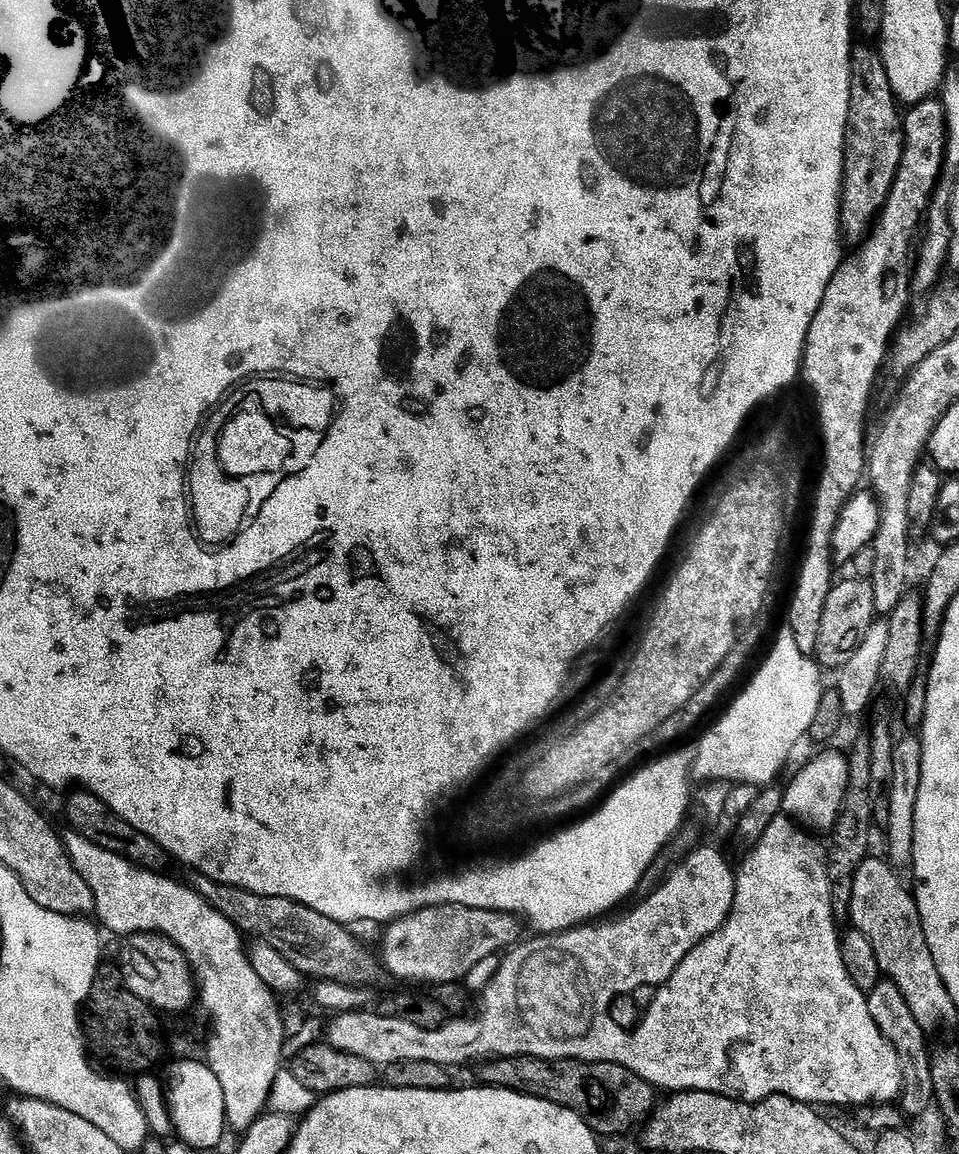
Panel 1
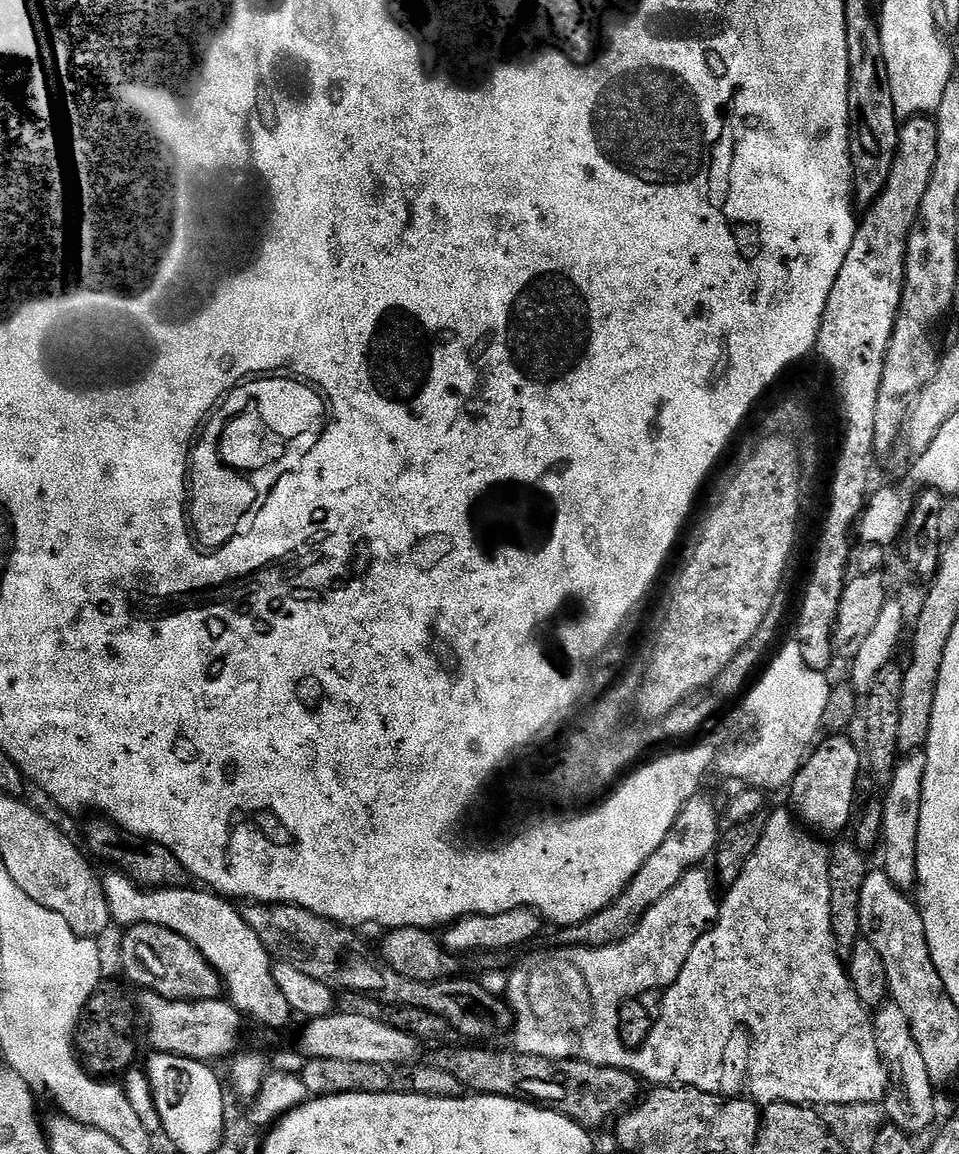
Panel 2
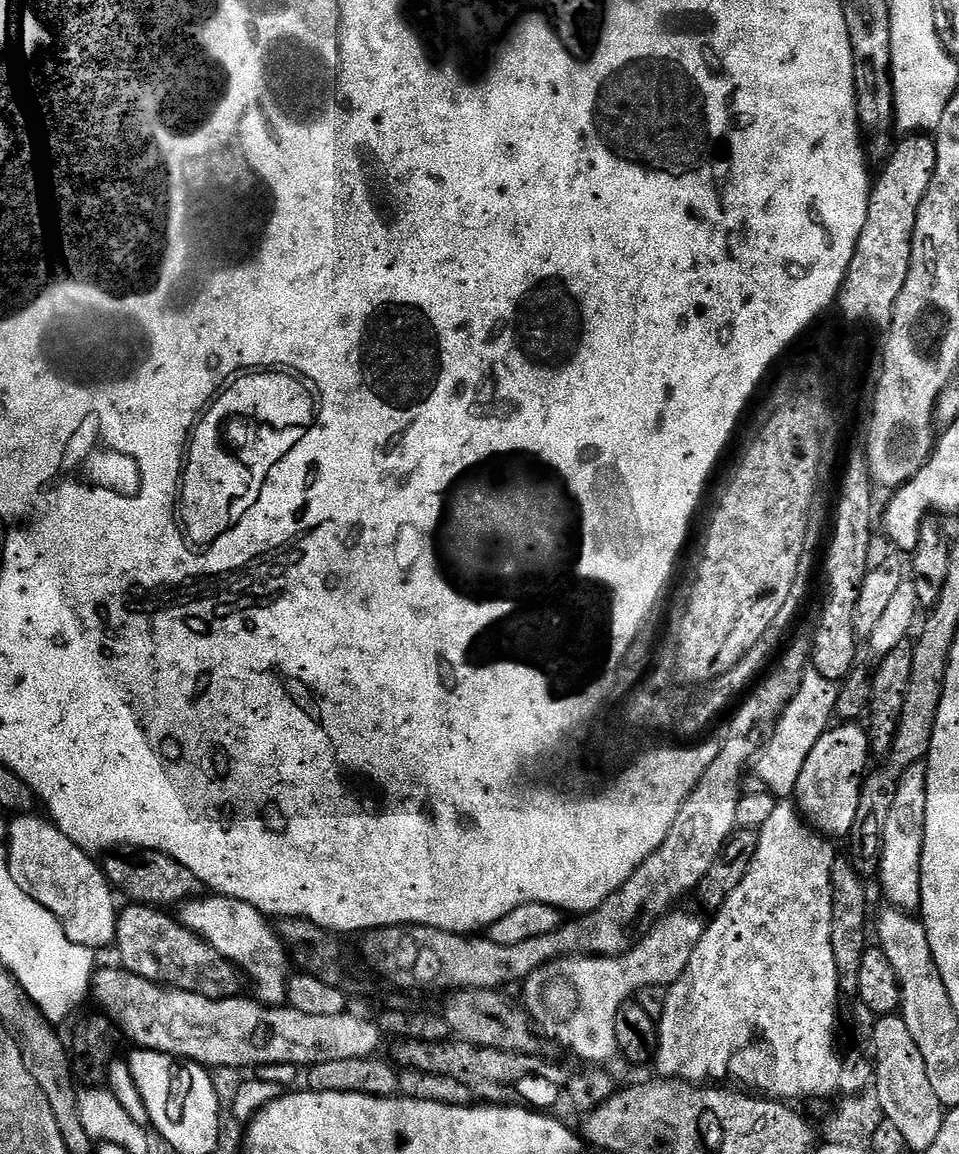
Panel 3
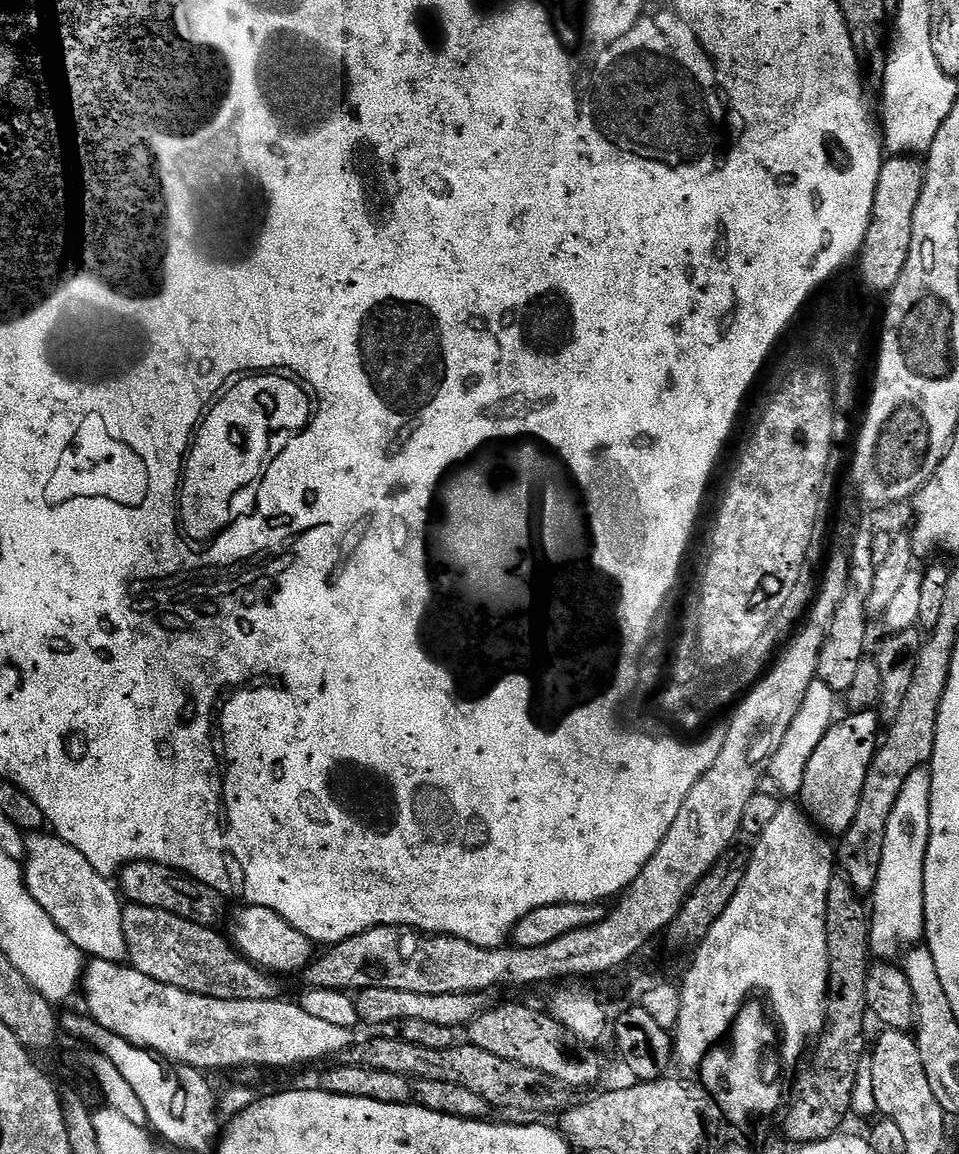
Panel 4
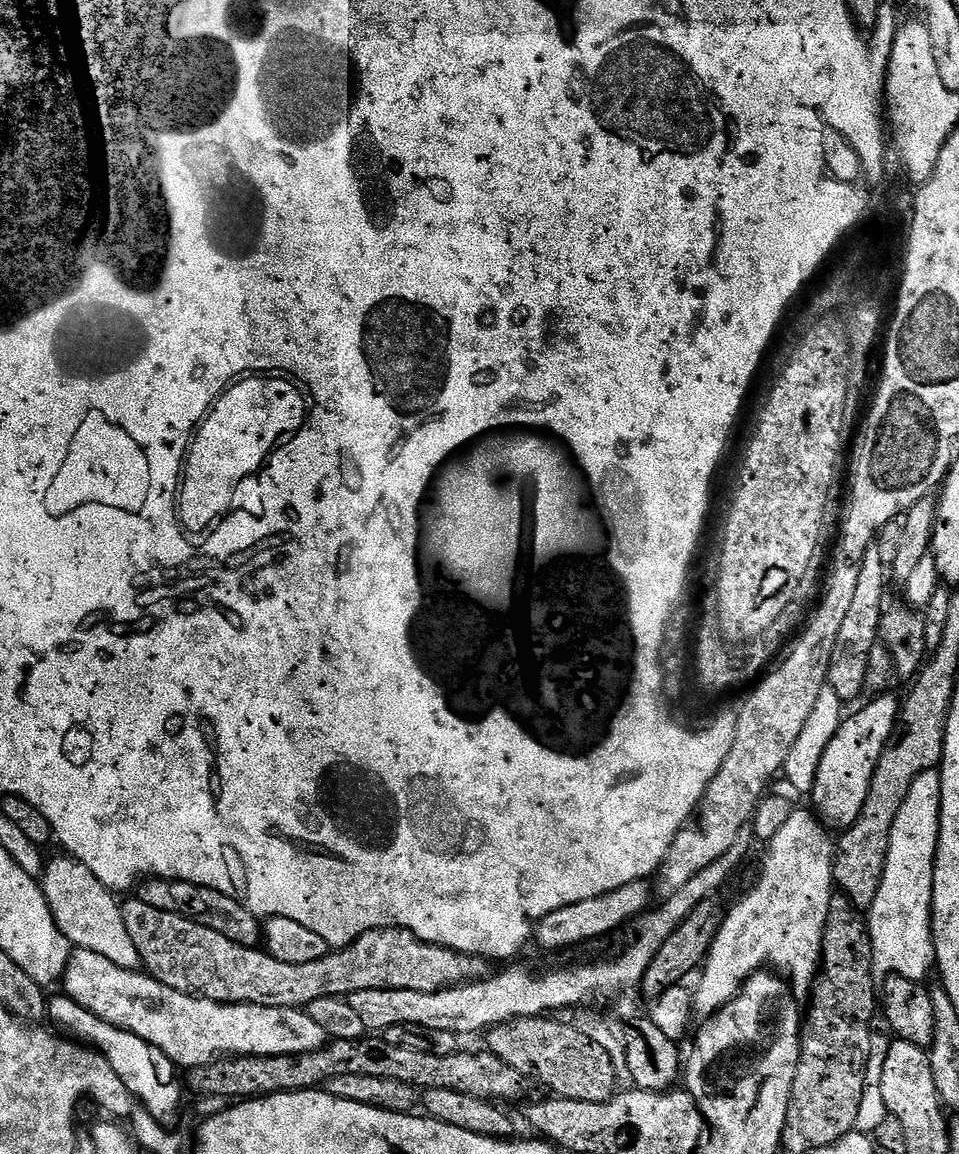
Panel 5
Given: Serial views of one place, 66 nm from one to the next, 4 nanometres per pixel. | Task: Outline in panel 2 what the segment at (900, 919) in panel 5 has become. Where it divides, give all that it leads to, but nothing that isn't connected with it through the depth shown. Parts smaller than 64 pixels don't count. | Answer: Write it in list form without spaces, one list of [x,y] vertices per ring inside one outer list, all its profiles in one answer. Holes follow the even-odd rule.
[[[909,752],[897,763],[892,783],[887,785],[888,792],[882,799],[884,810],[884,831],[882,833],[882,849],[884,848],[884,864],[882,870],[894,882],[894,886],[905,890],[915,889],[916,851],[918,850],[918,818],[922,808],[922,778],[926,778],[926,754]]]

